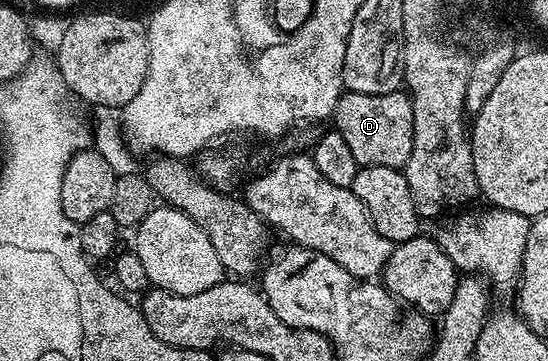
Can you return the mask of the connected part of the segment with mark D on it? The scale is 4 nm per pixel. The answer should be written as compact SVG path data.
M394 90L381 95L346 91L337 99L331 117L335 130L343 134L343 142L359 166L391 166L404 169L413 149L413 102L404 91Z

